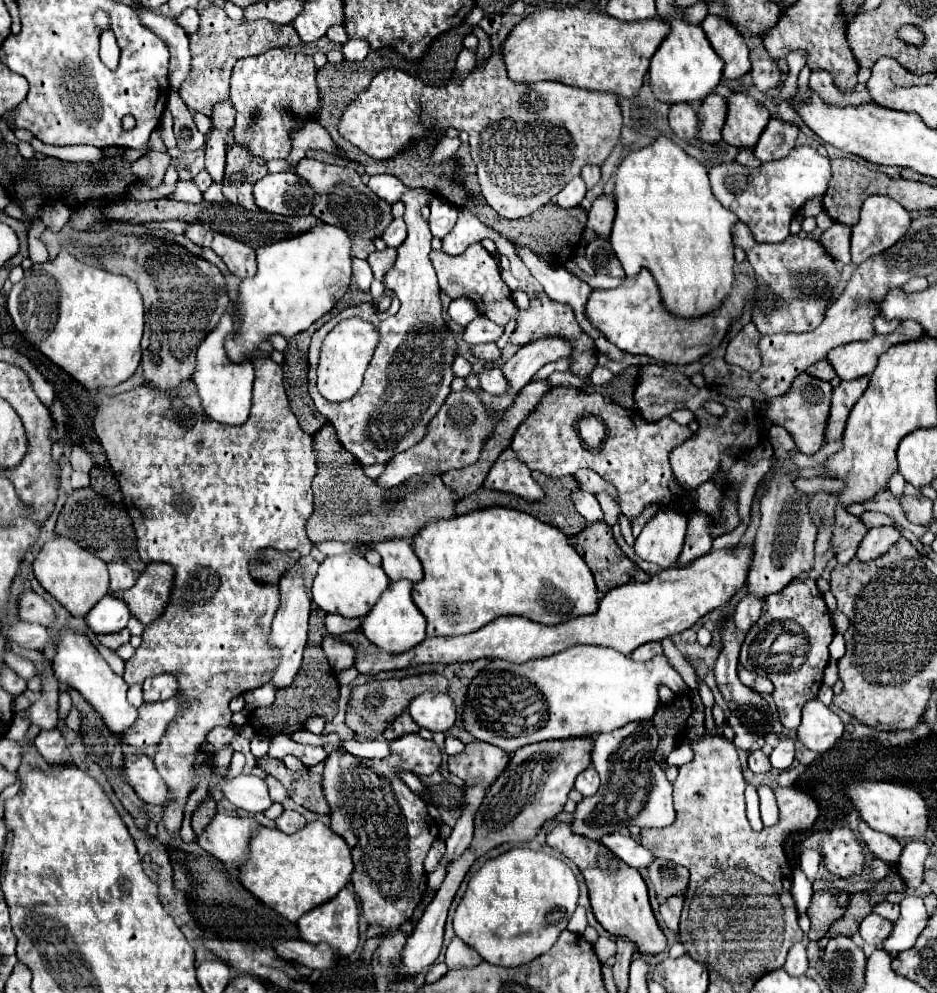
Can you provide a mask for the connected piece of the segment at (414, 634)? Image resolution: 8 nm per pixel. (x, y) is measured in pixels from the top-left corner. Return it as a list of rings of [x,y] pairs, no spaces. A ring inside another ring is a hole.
[[[407,580],[391,582],[389,588],[379,596],[373,610],[363,618],[361,628],[363,628],[365,636],[385,652],[401,654],[401,652],[415,648],[417,644],[421,644],[427,638],[427,634],[425,634],[427,620],[415,606],[415,602],[411,598],[411,588],[413,588],[413,582],[407,582]]]

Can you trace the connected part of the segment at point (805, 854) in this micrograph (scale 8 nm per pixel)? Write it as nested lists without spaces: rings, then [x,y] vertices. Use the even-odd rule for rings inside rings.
[[[803,850],[801,852],[801,870],[807,874],[809,880],[815,880],[815,874],[817,874],[817,868],[819,868],[819,862],[821,862],[821,854],[817,850]]]

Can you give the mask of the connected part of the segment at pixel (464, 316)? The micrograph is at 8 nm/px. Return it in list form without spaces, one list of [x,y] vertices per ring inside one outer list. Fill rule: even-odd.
[[[459,298],[459,300],[453,300],[449,304],[449,316],[453,322],[461,324],[461,326],[467,326],[475,316],[477,316],[477,308],[475,304],[471,304],[467,298]]]

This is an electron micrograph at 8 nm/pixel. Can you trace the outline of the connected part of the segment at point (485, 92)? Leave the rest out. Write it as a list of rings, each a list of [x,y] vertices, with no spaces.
[[[495,52],[487,64],[477,66],[461,84],[449,82],[441,88],[425,86],[421,80],[401,70],[389,68],[379,72],[371,86],[365,88],[343,112],[339,120],[339,134],[367,156],[385,160],[409,146],[411,140],[427,136],[427,130],[429,134],[437,134],[439,130],[441,136],[447,128],[457,128],[459,132],[467,130],[481,194],[497,214],[513,220],[551,202],[551,198],[557,196],[569,180],[581,174],[583,166],[601,166],[619,142],[621,126],[621,110],[615,94],[571,88],[561,82],[515,84],[507,78],[501,54]]]

